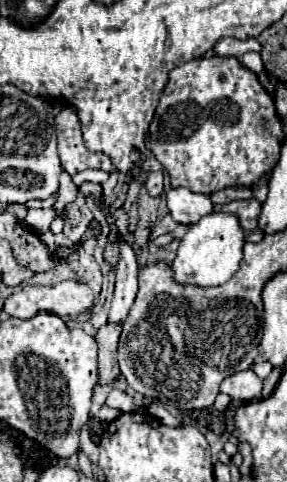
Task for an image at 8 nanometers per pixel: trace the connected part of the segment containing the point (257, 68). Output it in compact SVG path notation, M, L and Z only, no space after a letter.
M245 53L245 55L239 57L239 63L241 63L245 69L253 71L255 75L261 75L261 71L263 71L263 63L261 63L259 53Z

